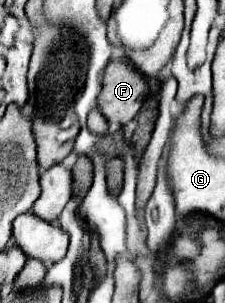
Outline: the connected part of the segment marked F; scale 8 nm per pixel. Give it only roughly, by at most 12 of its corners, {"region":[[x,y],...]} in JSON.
{"region":[[127,62],[103,72],[97,108],[109,124],[133,120],[149,94]]}

